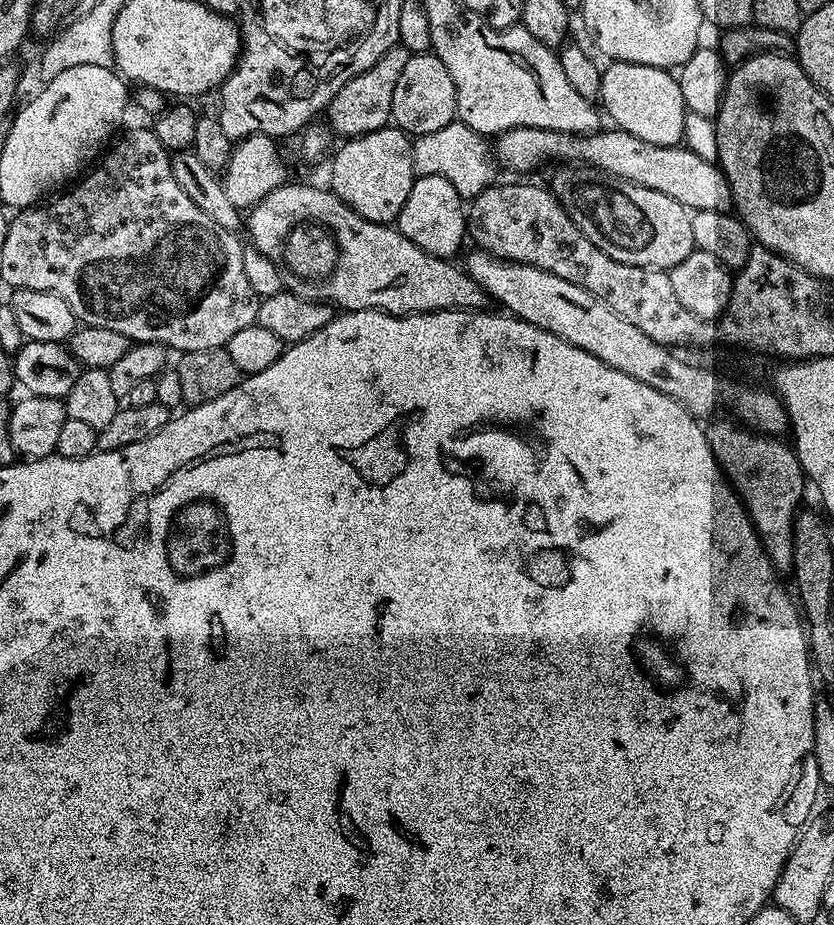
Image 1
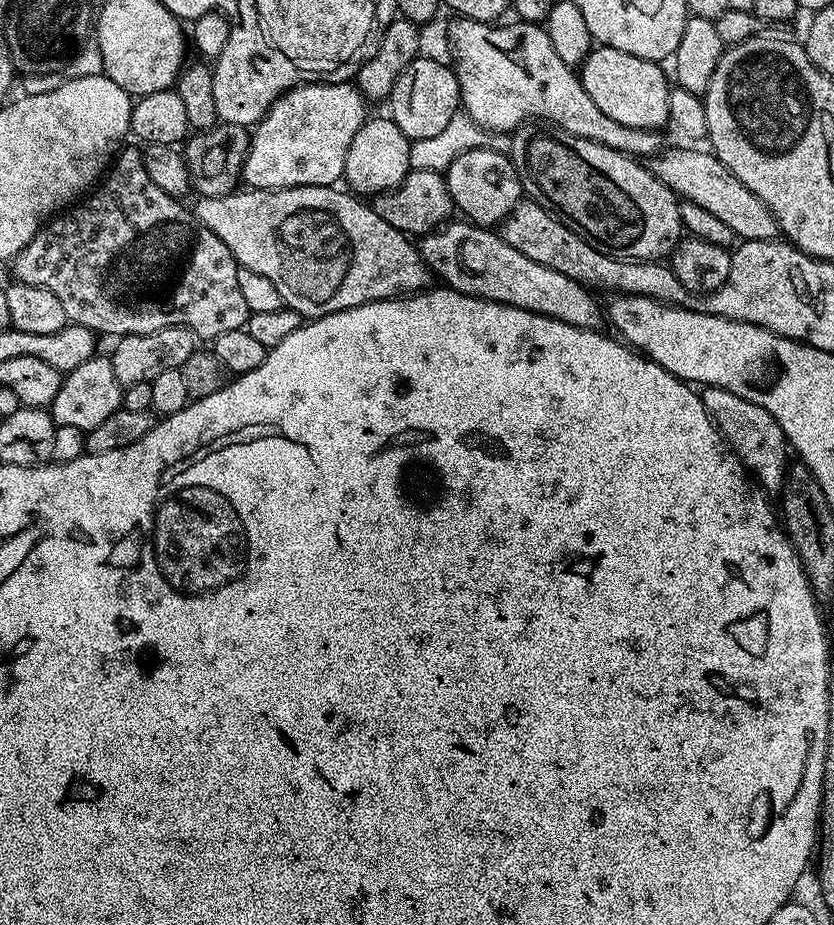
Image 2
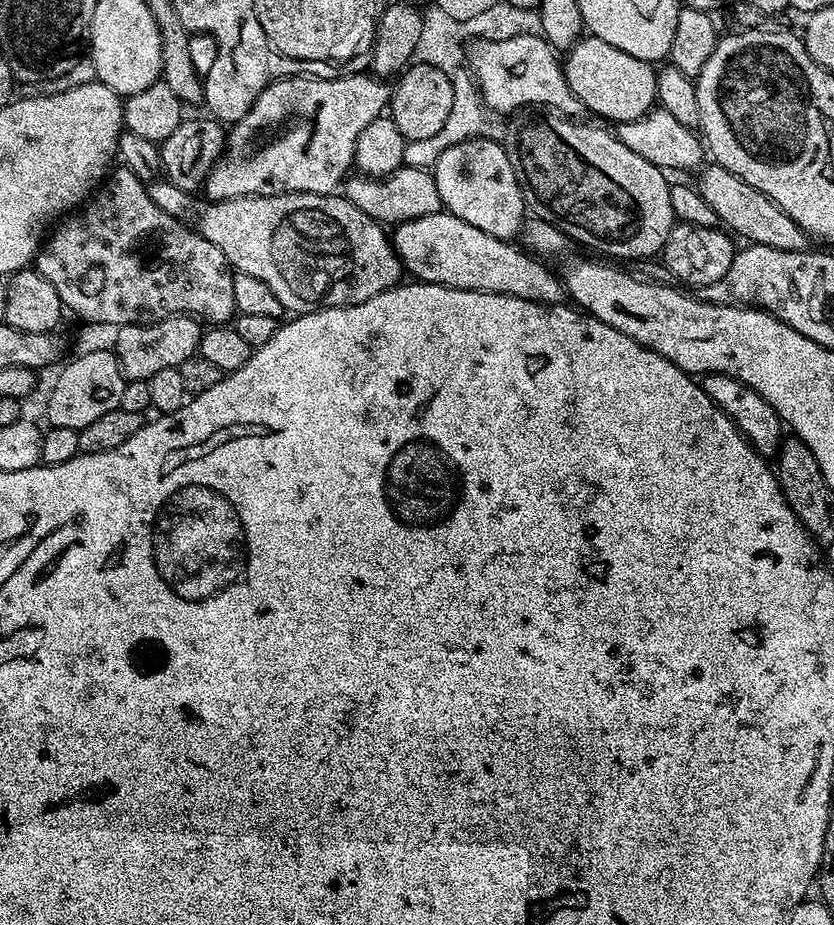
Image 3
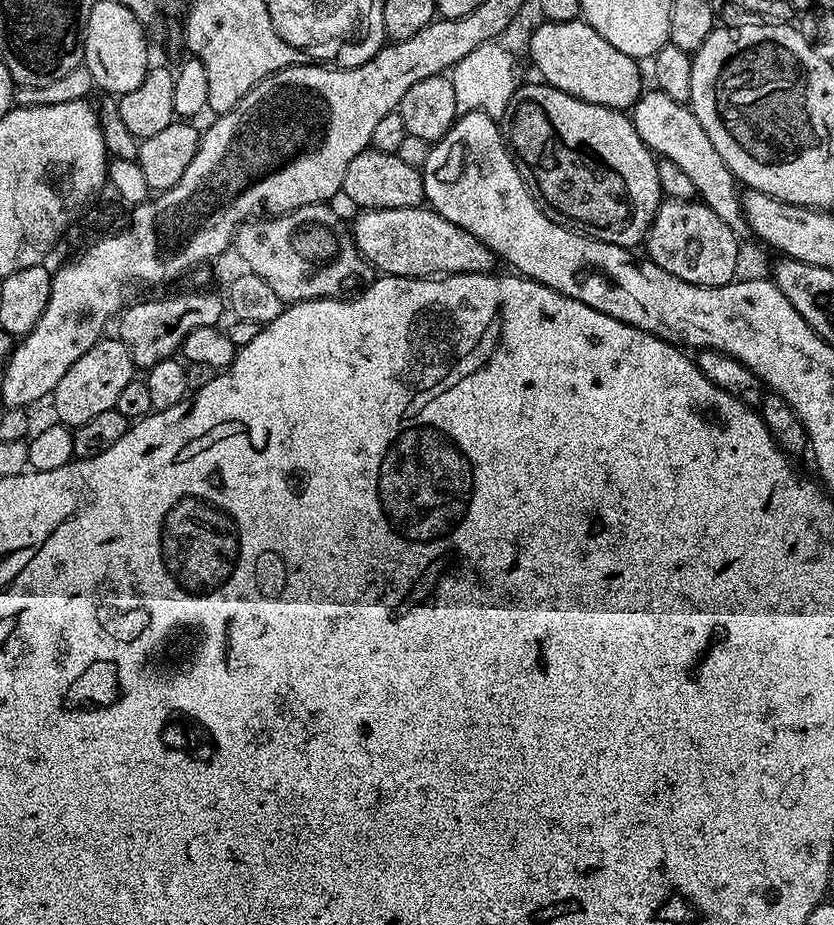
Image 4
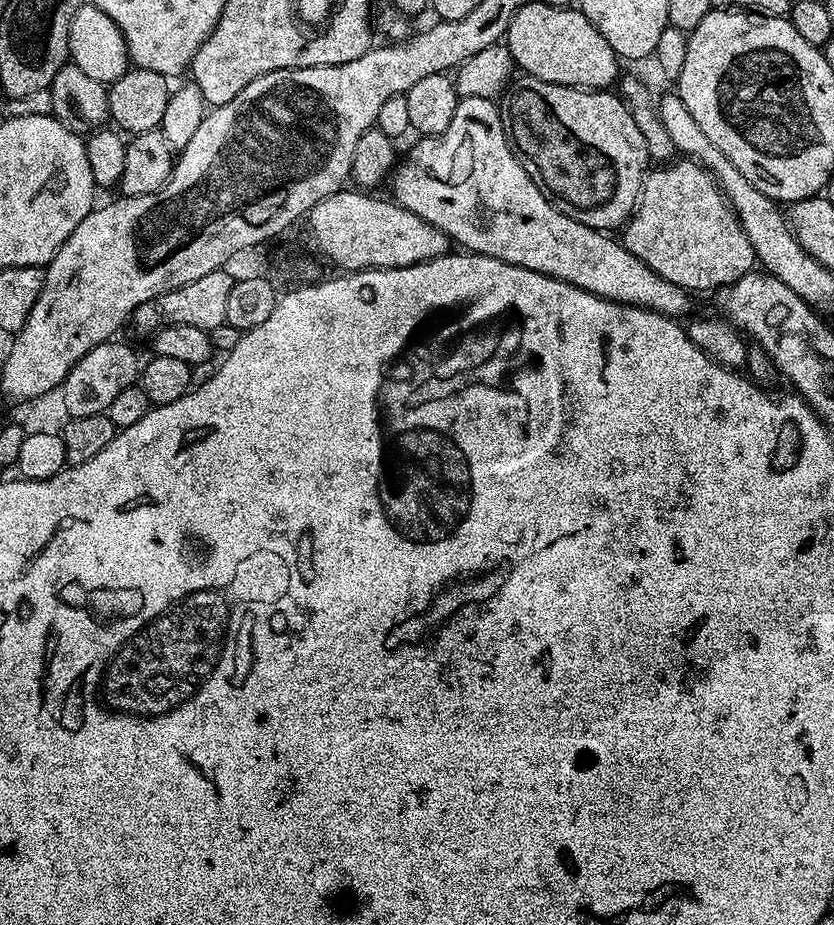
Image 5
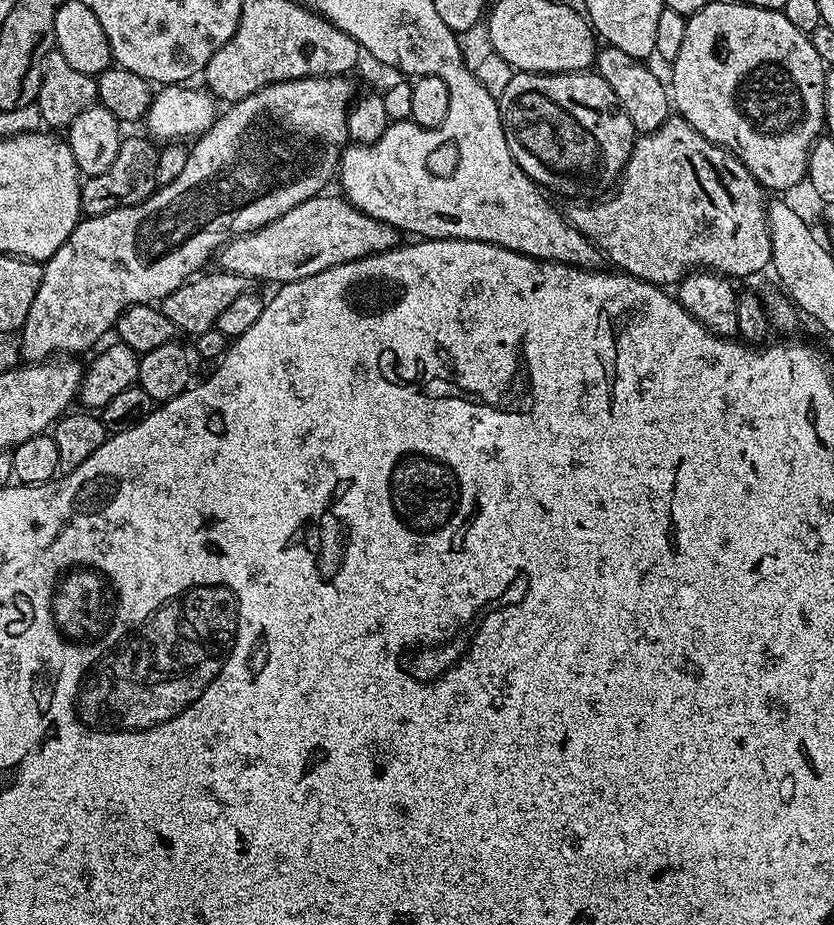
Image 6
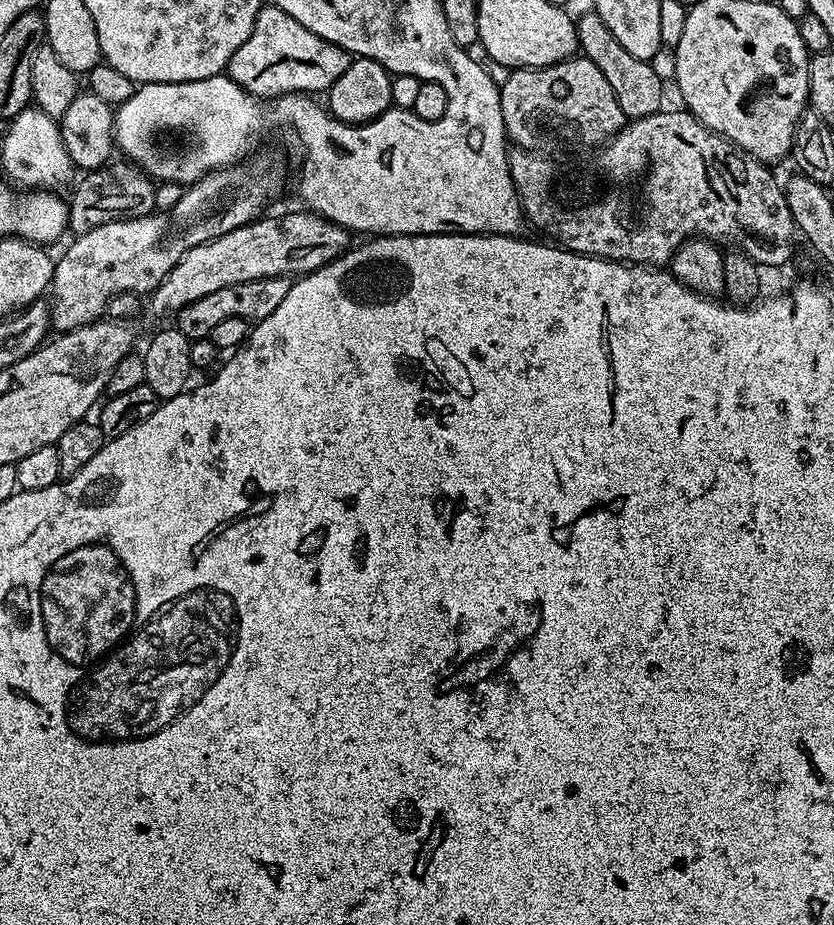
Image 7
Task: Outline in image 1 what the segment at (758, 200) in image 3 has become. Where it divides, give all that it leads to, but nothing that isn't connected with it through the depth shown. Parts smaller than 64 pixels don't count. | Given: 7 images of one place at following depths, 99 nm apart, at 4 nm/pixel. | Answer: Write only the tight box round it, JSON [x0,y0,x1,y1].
[506,128,733,212]

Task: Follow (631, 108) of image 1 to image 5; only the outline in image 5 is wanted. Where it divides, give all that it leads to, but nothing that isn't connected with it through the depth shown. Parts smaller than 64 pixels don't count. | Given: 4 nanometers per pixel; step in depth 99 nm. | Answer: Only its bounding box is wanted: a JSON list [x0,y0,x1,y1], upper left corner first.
[506,2,621,90]

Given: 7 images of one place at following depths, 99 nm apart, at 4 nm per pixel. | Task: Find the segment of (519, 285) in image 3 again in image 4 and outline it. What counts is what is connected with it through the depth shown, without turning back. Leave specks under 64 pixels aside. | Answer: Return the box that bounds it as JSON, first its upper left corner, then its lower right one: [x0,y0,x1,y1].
[351,207,493,278]

